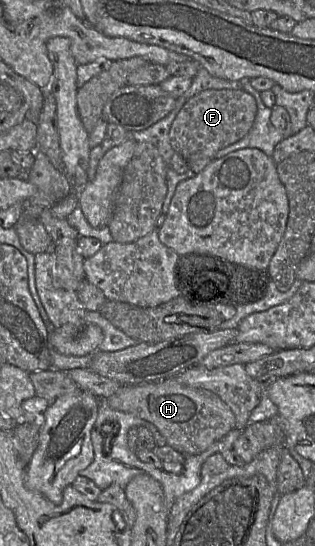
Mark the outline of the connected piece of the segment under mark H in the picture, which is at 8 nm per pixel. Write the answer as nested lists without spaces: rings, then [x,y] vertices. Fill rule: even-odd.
[[[171,378],[159,382],[122,385],[114,394],[100,400],[104,400],[114,410],[133,414],[152,423],[164,437],[166,445],[185,456],[201,454],[235,427],[234,413],[219,396],[208,390],[188,387]]]

